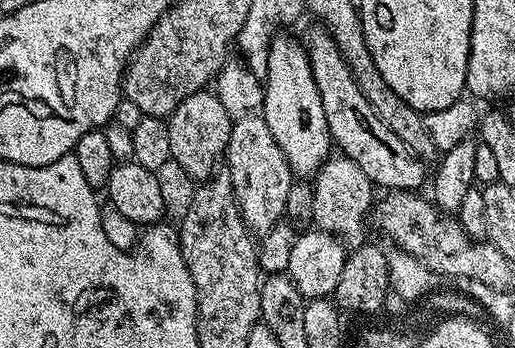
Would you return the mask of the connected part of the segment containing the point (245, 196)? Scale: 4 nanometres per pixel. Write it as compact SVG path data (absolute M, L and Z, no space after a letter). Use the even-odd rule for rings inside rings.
M260 113L245 114L234 121L227 151L227 169L245 226L254 235L264 236L285 218L287 191L295 175L287 164L287 156L283 156L283 148L275 144L275 136L271 136L271 128L267 128Z

